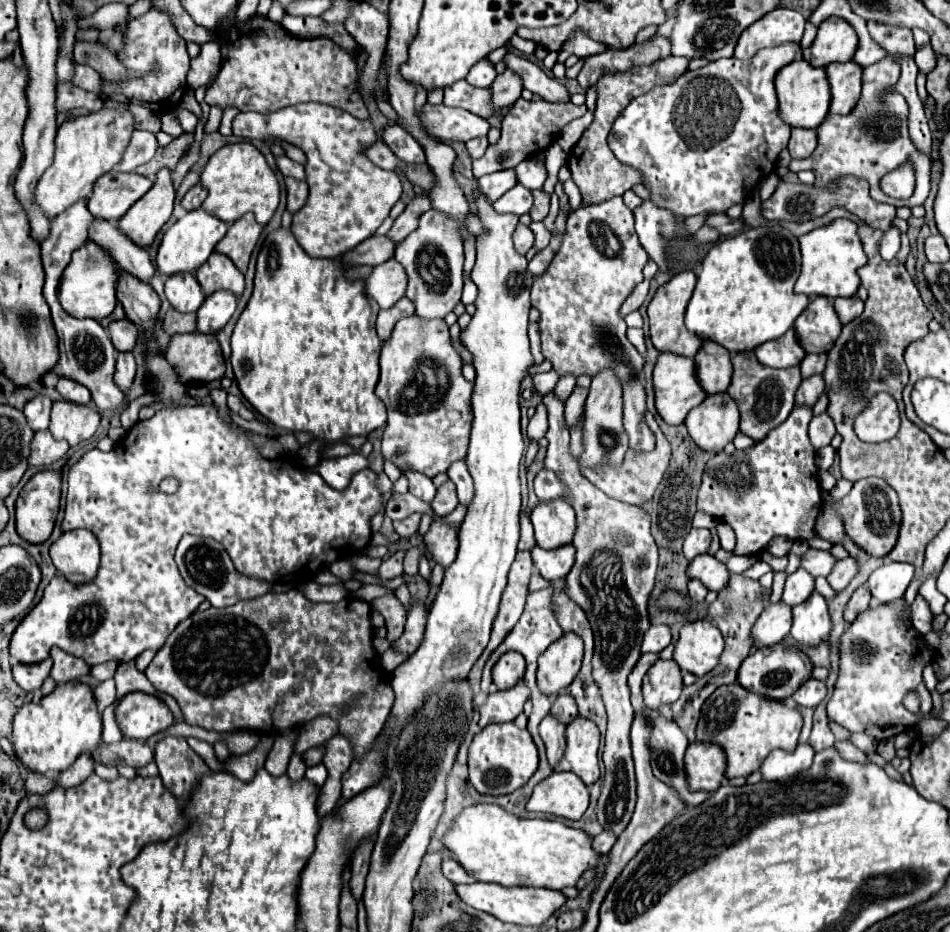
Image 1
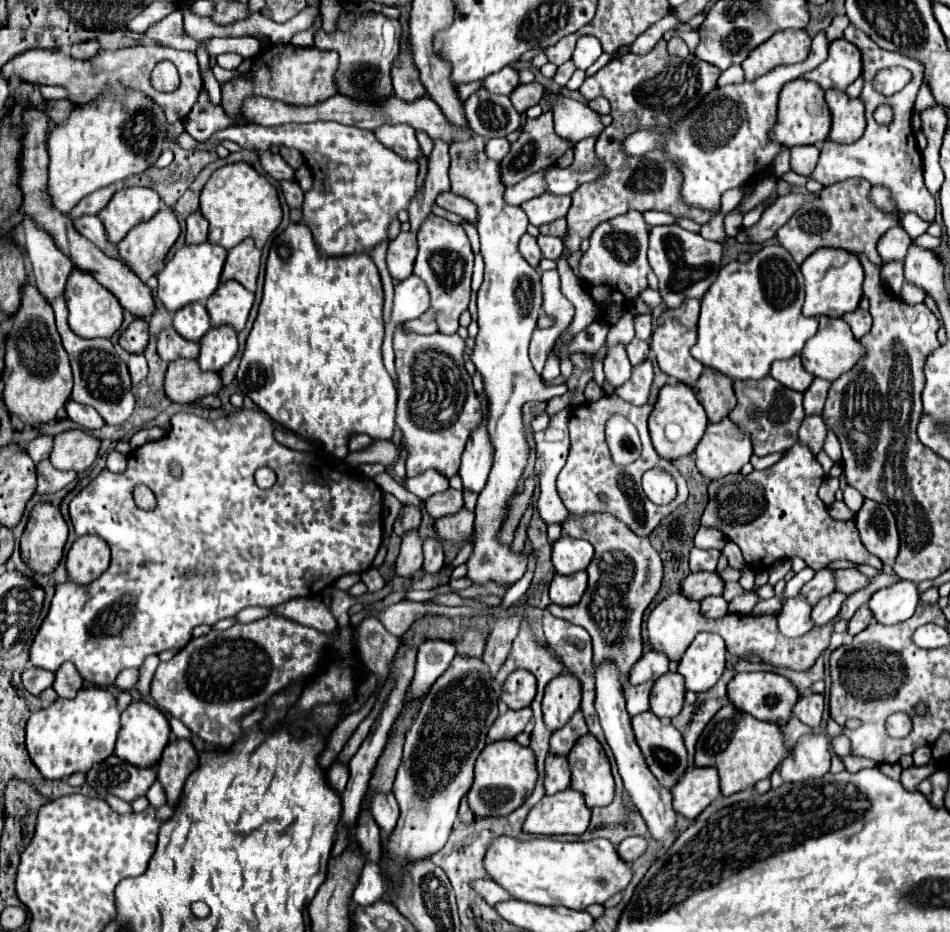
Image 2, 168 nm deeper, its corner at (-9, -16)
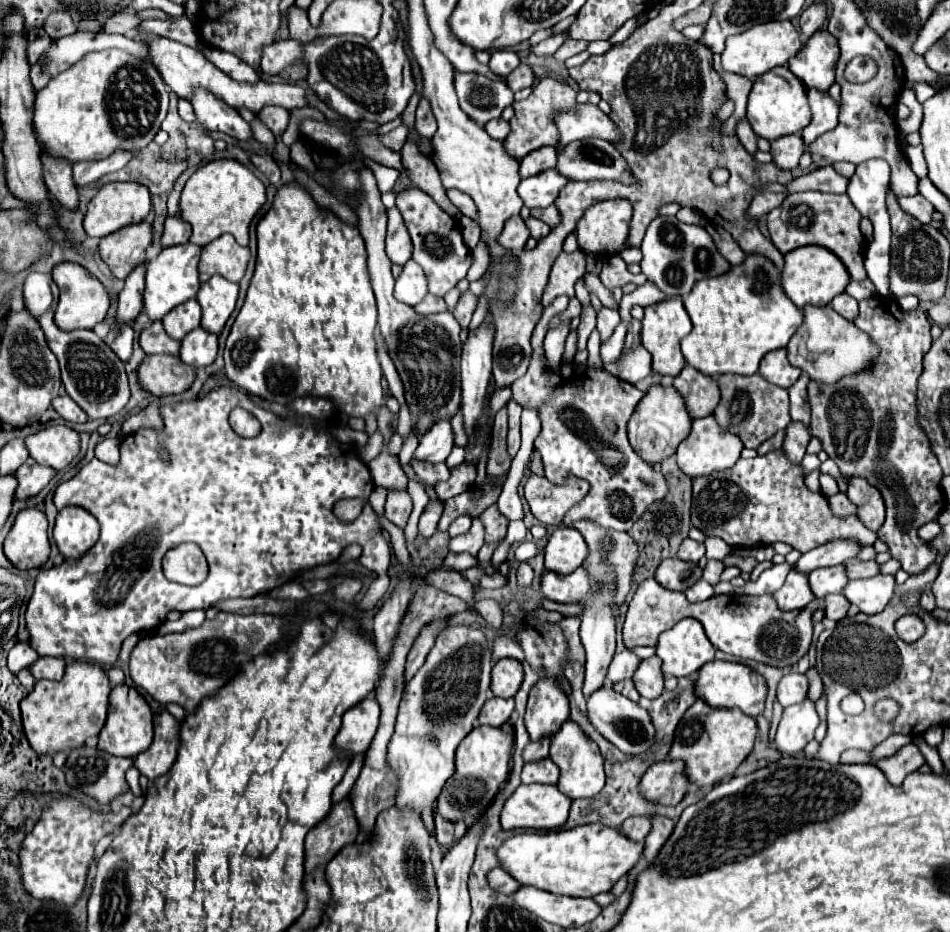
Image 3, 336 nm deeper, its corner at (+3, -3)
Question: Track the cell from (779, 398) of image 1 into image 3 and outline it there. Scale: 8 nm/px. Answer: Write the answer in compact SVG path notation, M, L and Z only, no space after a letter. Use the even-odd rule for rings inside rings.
M760 373L744 377L744 375L720 375L718 385L722 391L722 399L714 411L716 421L724 431L738 435L748 449L756 449L762 441L772 437L776 431L786 429L790 423L788 413L788 389L776 387L768 383Z

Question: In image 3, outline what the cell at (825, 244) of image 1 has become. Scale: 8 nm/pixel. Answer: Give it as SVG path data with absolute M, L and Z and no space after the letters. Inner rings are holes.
M816 245L800 247L786 253L784 261L786 263L782 271L782 287L784 287L784 293L790 297L790 301L800 309L806 303L818 305L818 307L828 305L838 293L846 289L850 281L848 269L844 267L844 263L840 263L840 259L836 259L836 255L832 255L832 251L828 251L826 247L816 247Z

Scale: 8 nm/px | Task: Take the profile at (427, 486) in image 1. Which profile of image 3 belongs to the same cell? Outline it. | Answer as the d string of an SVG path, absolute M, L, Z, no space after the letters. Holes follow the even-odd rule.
M438 421L426 435L420 437L420 445L414 451L414 461L426 461L426 463L444 463L444 459L452 451L452 429L450 421Z

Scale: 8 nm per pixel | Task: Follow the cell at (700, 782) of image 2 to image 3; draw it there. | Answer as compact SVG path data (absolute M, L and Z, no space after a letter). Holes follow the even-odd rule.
M658 761L642 777L640 791L652 803L678 805L688 793L690 779L686 777L682 761Z

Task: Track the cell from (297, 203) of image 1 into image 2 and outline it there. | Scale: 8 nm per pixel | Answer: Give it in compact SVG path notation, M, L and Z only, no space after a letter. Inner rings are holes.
M284 180L284 182L280 182L280 186L282 186L282 194L286 198L286 204L290 208L300 208L304 202L304 192L298 186L298 182L296 180Z

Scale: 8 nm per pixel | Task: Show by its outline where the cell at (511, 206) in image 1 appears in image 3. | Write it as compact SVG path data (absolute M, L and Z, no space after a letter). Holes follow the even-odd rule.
M548 169L548 171L542 171L540 175L522 179L518 185L518 195L528 209L536 209L536 207L544 209L554 203L554 199L558 197L558 191L564 185L566 185L566 179L558 175L558 171Z

